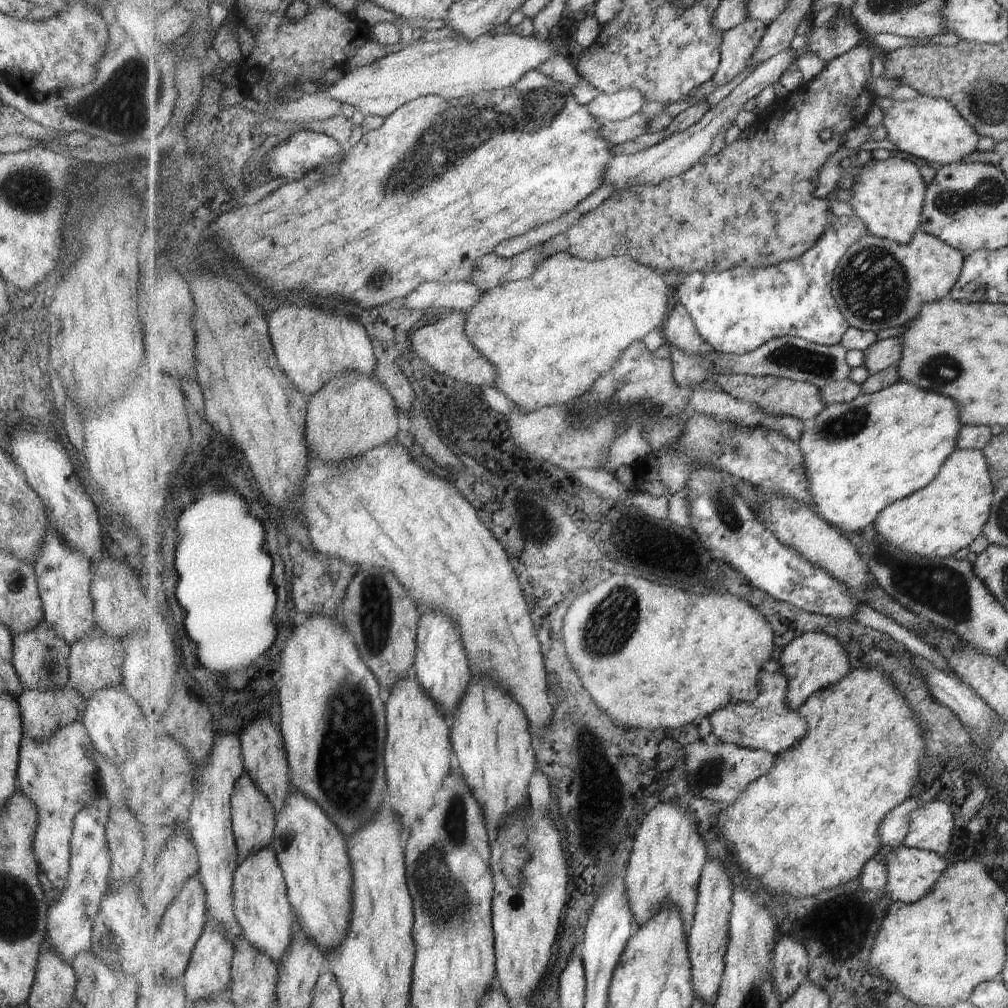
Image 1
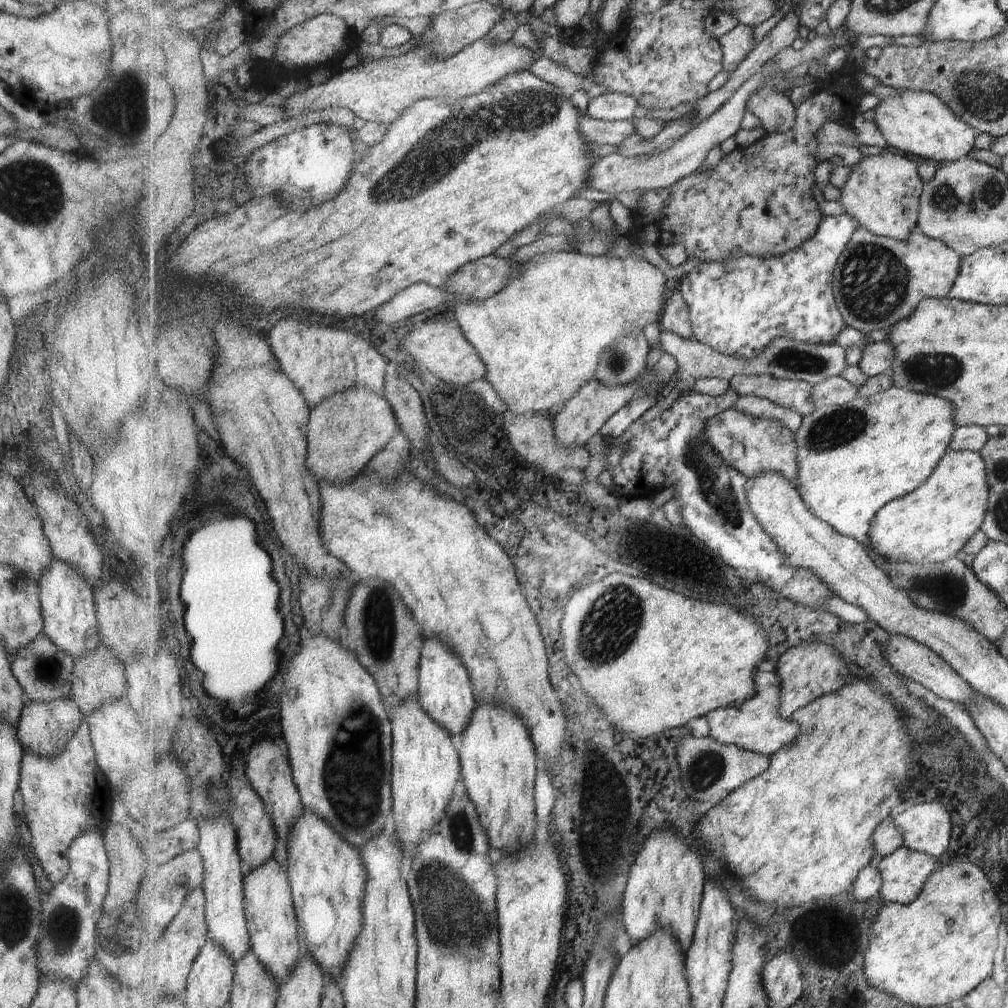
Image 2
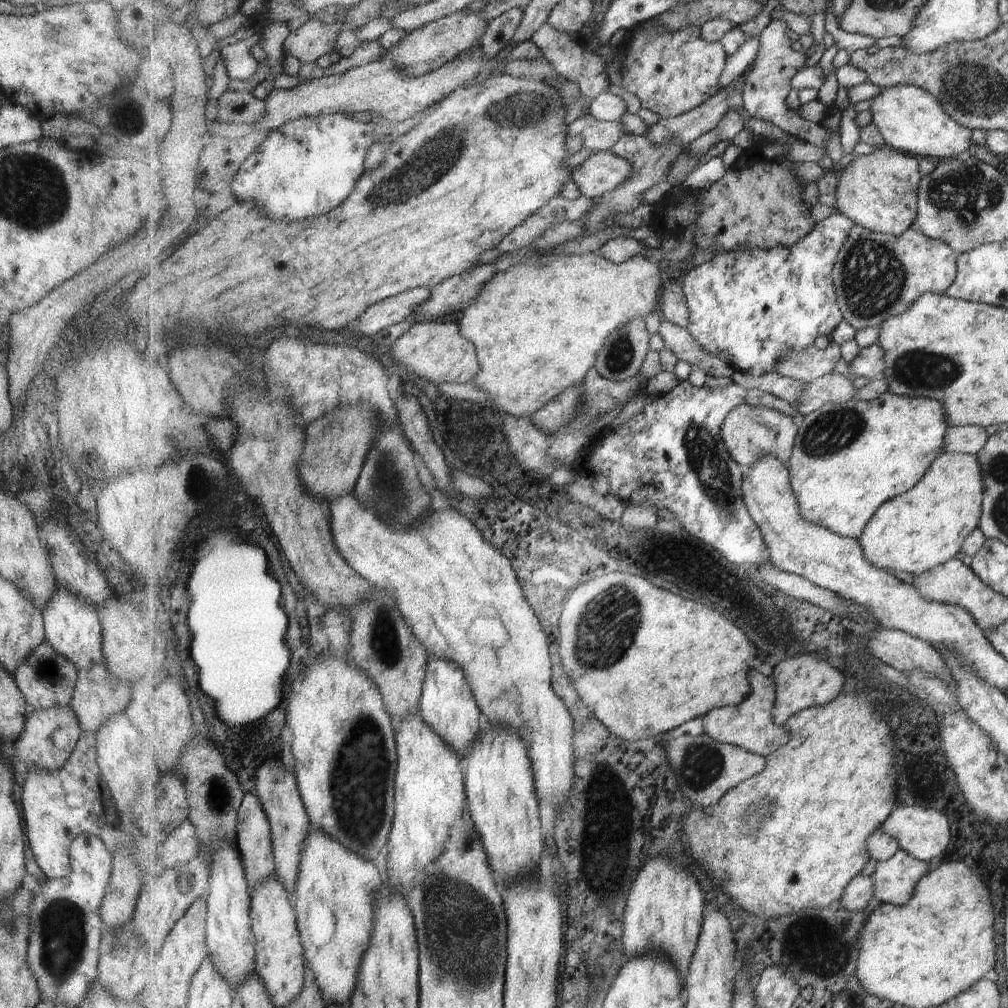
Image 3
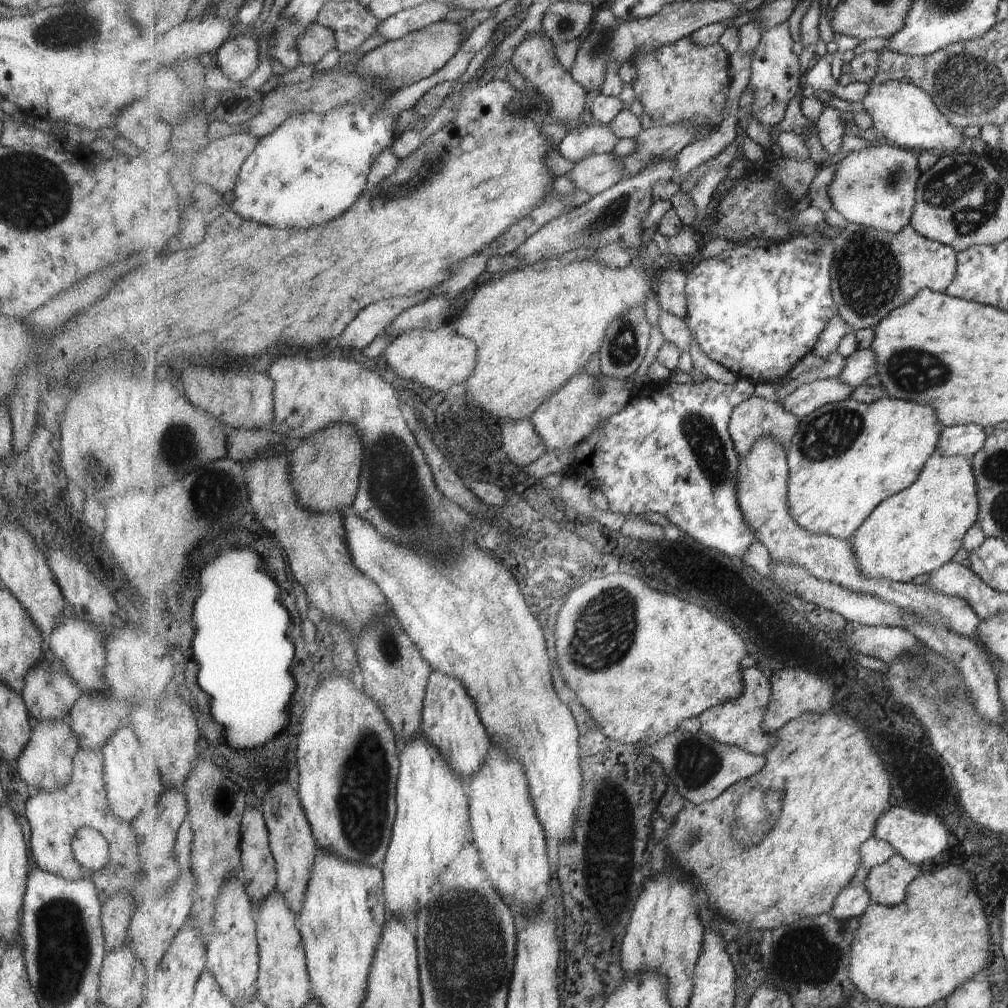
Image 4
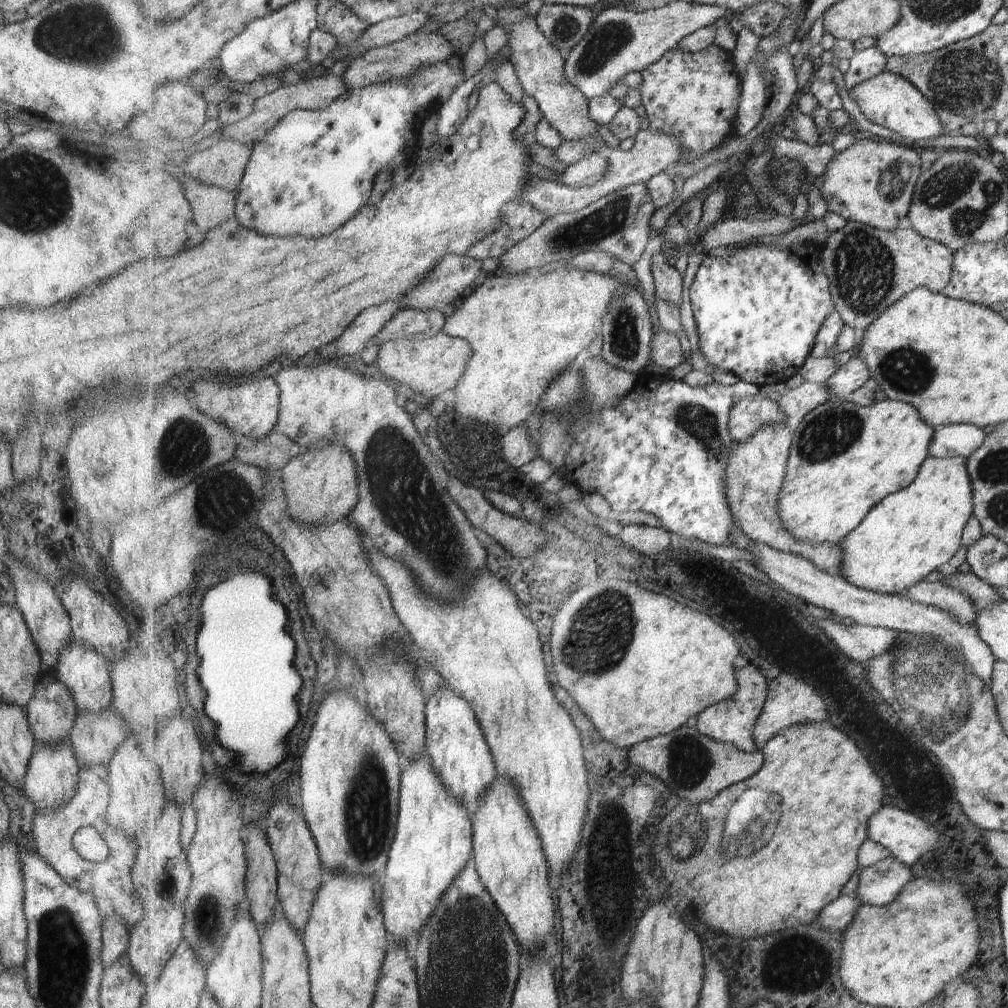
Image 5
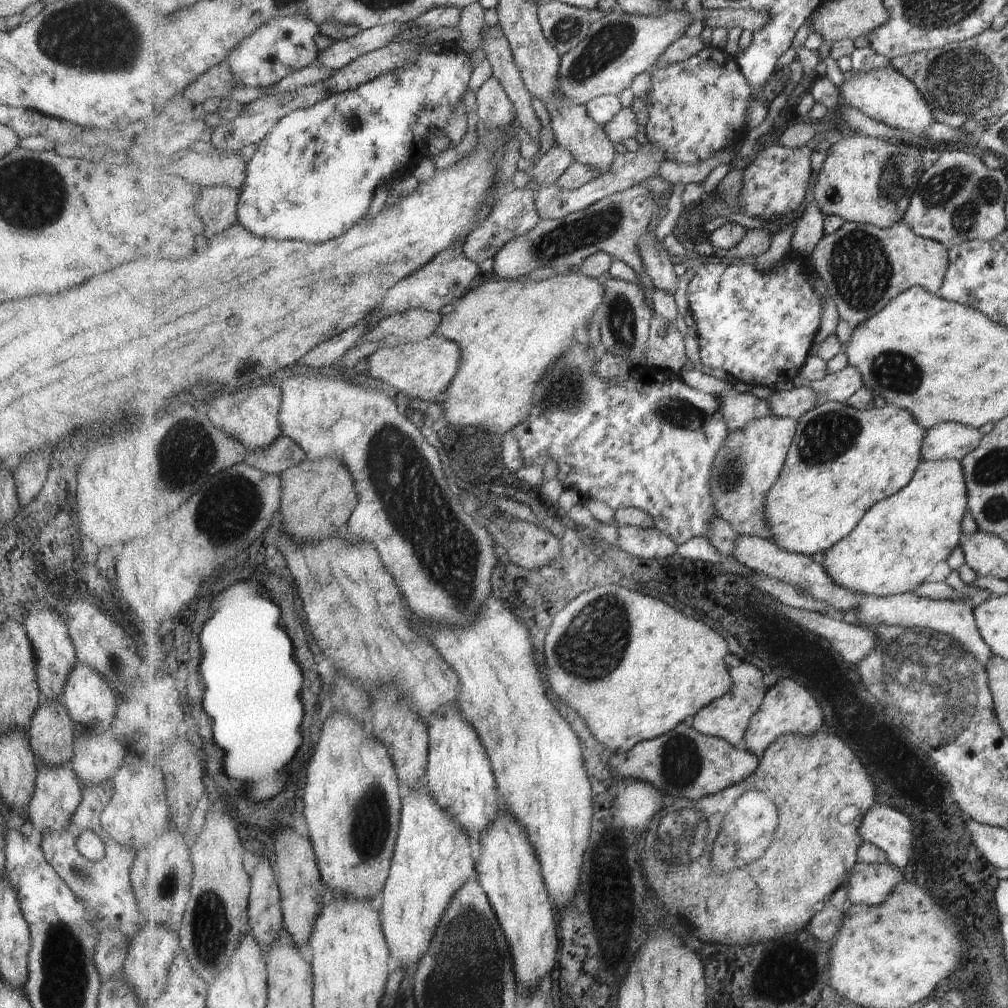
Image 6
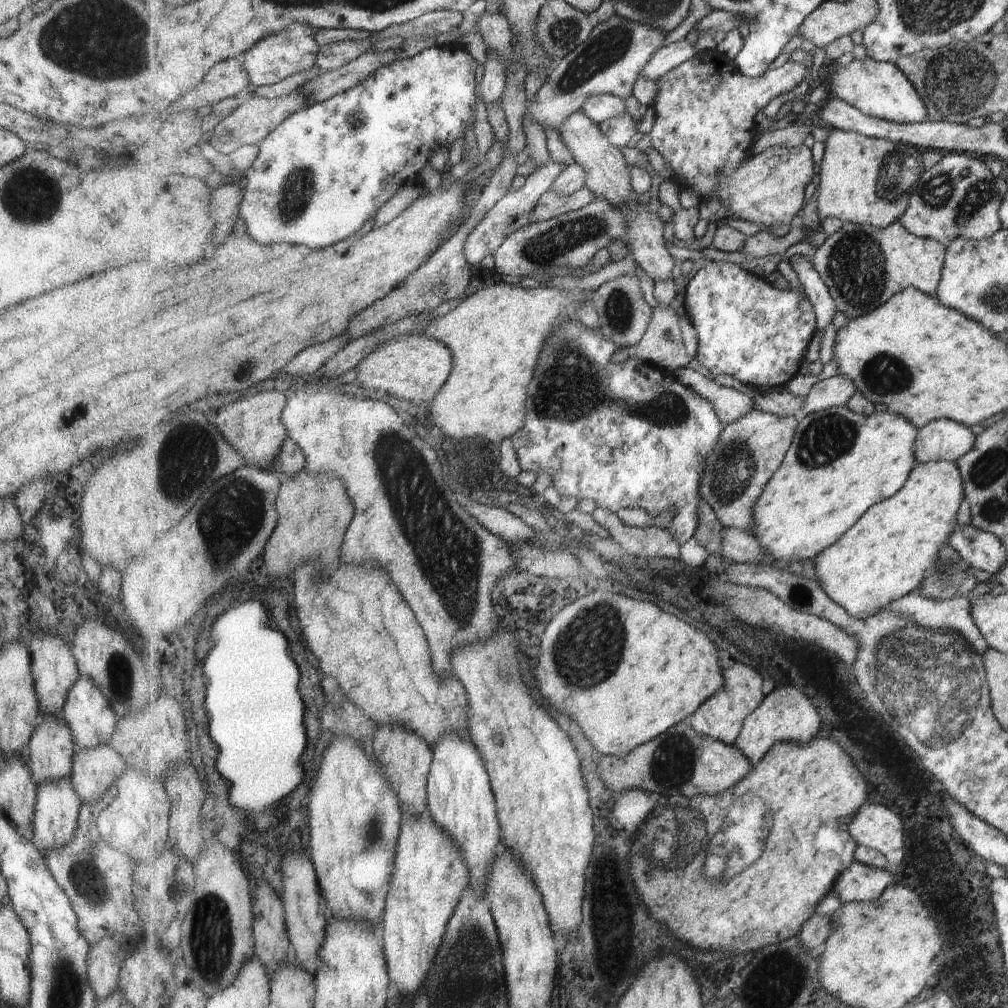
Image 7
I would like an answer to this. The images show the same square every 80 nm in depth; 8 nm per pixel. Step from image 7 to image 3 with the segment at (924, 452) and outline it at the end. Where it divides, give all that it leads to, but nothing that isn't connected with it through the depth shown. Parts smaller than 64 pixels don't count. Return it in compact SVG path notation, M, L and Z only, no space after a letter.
M959 425L948 427L944 434L943 452L975 455L983 448L987 437L982 426Z

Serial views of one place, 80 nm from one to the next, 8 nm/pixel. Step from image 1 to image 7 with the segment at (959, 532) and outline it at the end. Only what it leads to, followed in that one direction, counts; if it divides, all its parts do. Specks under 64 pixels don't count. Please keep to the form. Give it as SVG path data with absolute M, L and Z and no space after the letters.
M930 461L927 463L920 463L909 476L909 480L902 490L899 490L895 496L878 503L873 506L865 515L857 522L856 526L853 526L852 530L849 530L847 534L841 540L837 540L836 544L829 546L824 553L820 553L814 559L815 570L817 570L817 576L821 580L822 590L831 598L834 602L843 606L848 611L849 615L852 615L855 619L870 618L874 615L880 614L891 602L896 602L899 598L904 598L907 594L917 592L922 586L922 582L925 580L925 576L929 574L929 570L937 564L938 551L942 544L947 544L949 537L952 536L953 530L955 530L955 512L959 508L959 502L961 502L961 496L963 496L963 480L959 480L959 468L956 466L955 461Z

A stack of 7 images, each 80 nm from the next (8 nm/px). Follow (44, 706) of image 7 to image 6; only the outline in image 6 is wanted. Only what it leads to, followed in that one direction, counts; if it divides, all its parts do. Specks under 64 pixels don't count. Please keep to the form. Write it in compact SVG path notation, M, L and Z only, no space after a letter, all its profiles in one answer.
M35 602L29 608L29 618L25 618L23 627L34 654L34 673L38 689L45 698L61 698L66 678L76 662L65 622L61 622L61 618L53 614L43 602Z

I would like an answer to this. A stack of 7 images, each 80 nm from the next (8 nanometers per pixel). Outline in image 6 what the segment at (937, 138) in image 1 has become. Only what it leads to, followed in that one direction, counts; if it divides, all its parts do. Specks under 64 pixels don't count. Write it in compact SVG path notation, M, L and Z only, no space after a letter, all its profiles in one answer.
M891 65L864 73L857 71L846 73L843 84L837 88L842 102L862 110L866 115L877 119L879 122L911 131L915 136L922 136L936 121L932 108L917 86Z

